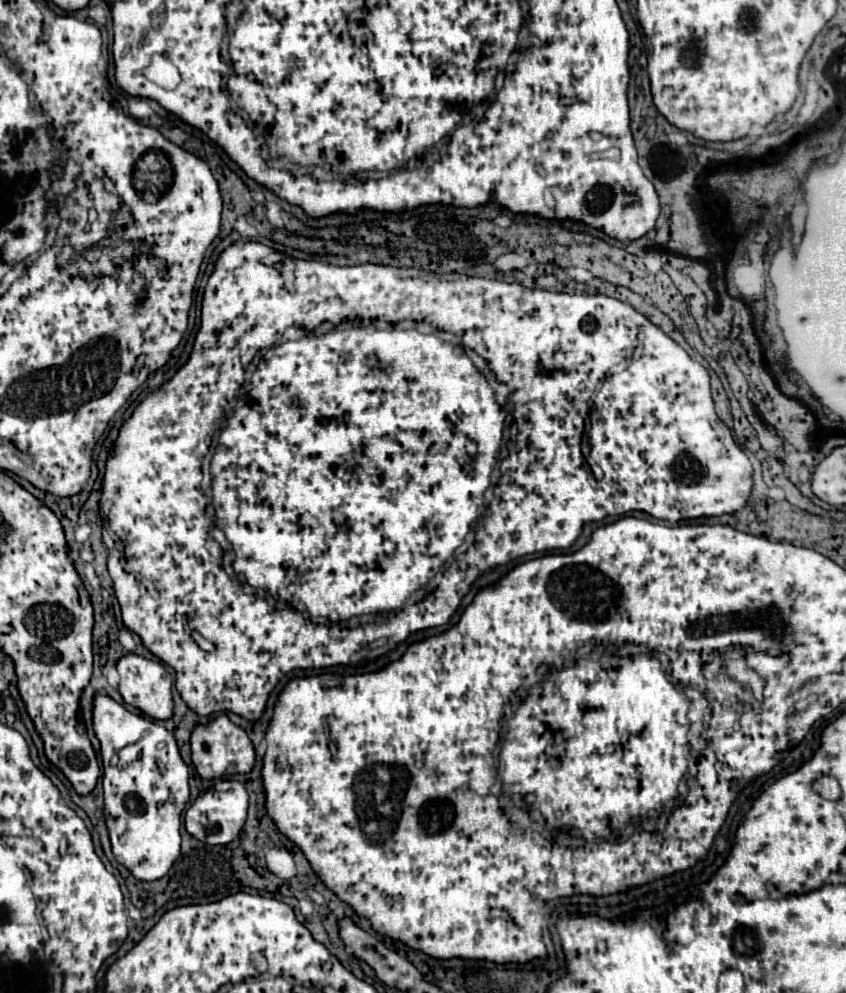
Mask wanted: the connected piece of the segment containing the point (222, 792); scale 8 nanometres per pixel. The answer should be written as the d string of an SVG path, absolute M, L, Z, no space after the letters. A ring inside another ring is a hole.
M224 779L215 782L212 789L198 795L198 799L190 805L190 809L184 815L184 827L186 831L208 845L226 845L234 841L246 821L246 809L248 809L248 793L240 781Z

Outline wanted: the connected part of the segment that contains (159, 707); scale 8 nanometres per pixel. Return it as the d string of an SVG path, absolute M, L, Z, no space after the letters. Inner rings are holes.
M128 653L124 657L118 659L116 669L120 673L120 683L118 683L118 691L122 695L122 699L140 709L144 715L152 717L152 719L170 719L174 705L172 705L172 675L166 671L166 667L162 663L144 659L136 653Z

